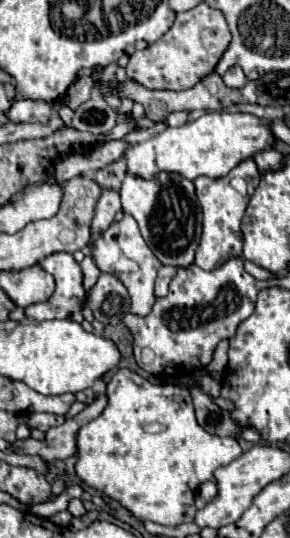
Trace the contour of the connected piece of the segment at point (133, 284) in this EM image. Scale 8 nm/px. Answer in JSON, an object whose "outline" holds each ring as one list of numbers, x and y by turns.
{"outline":[[146,247,146,267,140,269,138,273,116,273,116,277,124,283,124,287,130,291,130,313,134,315,148,315,152,309,152,303,156,301,154,297,154,279,160,269,160,261,152,255,150,247]]}

